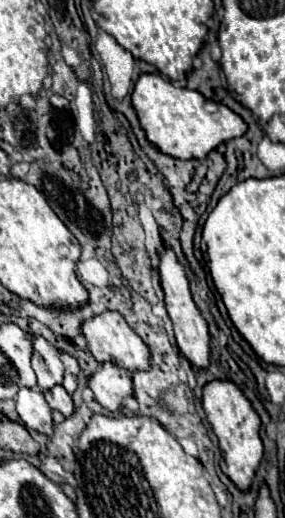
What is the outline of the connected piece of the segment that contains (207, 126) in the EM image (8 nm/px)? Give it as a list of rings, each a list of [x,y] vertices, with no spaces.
[[[141,74],[135,82],[131,102],[147,140],[159,152],[177,160],[203,158],[219,144],[243,136],[247,132],[247,124],[227,106],[207,100],[195,90],[175,88],[167,78],[159,74]]]

